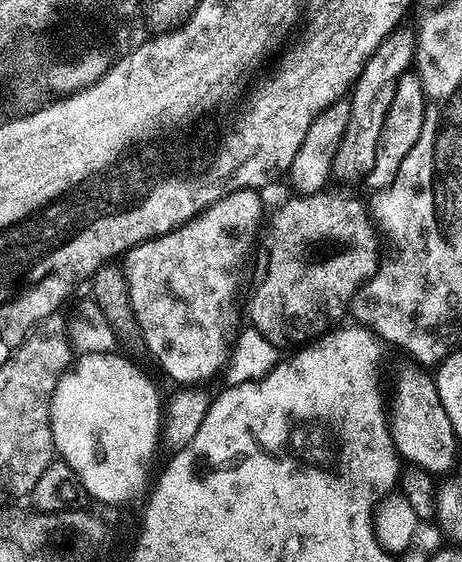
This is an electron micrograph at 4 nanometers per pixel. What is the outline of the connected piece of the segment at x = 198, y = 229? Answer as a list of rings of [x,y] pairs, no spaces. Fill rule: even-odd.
[[[242,189],[242,190],[236,191],[235,193],[231,193],[227,197],[223,197],[219,201],[215,201],[214,203],[212,203],[212,205],[209,206],[209,208],[206,209],[206,211],[200,211],[195,218],[188,219],[187,222],[184,223],[183,226],[176,227],[175,230],[169,231],[165,235],[160,235],[159,237],[155,237],[151,241],[143,241],[139,245],[135,245],[134,247],[132,247],[130,251],[126,251],[124,256],[123,256],[123,268],[124,268],[125,275],[126,275],[126,283],[129,286],[130,304],[133,306],[134,316],[137,318],[137,330],[139,332],[139,335],[140,335],[140,337],[142,336],[143,338],[145,338],[145,347],[147,350],[150,351],[151,354],[153,354],[154,361],[157,362],[158,365],[161,366],[162,369],[165,370],[166,373],[169,374],[170,377],[173,378],[175,382],[177,382],[177,385],[201,385],[201,384],[204,384],[206,381],[209,381],[209,380],[205,380],[205,379],[211,378],[212,375],[216,373],[216,371],[218,374],[218,372],[220,372],[222,370],[222,368],[224,368],[224,366],[225,366],[225,364],[229,358],[229,353],[231,350],[231,343],[230,343],[229,338],[230,338],[230,336],[232,336],[234,334],[235,328],[238,326],[237,307],[235,304],[233,304],[233,302],[236,301],[237,290],[239,290],[241,287],[241,266],[244,265],[245,258],[248,257],[249,250],[252,249],[253,242],[255,242],[257,239],[257,230],[259,230],[260,227],[262,230],[262,227],[263,227],[263,219],[262,219],[262,223],[261,223],[261,199],[257,195],[260,195],[260,194],[258,194],[258,192],[256,190],[253,190],[253,189]]]

